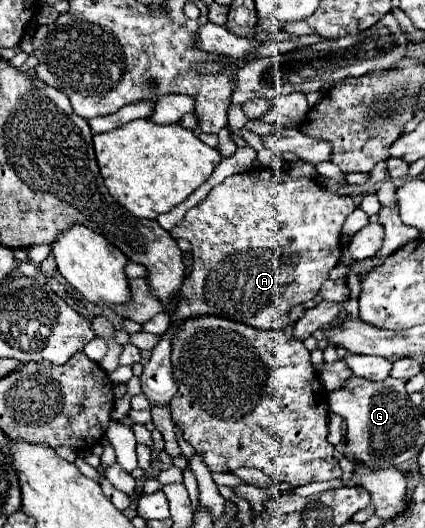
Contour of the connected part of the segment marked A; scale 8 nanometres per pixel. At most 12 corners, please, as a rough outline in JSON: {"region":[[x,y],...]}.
{"region":[[272,168],[228,176],[170,236],[194,266],[140,376],[178,388],[180,320],[288,326],[356,206]]}

